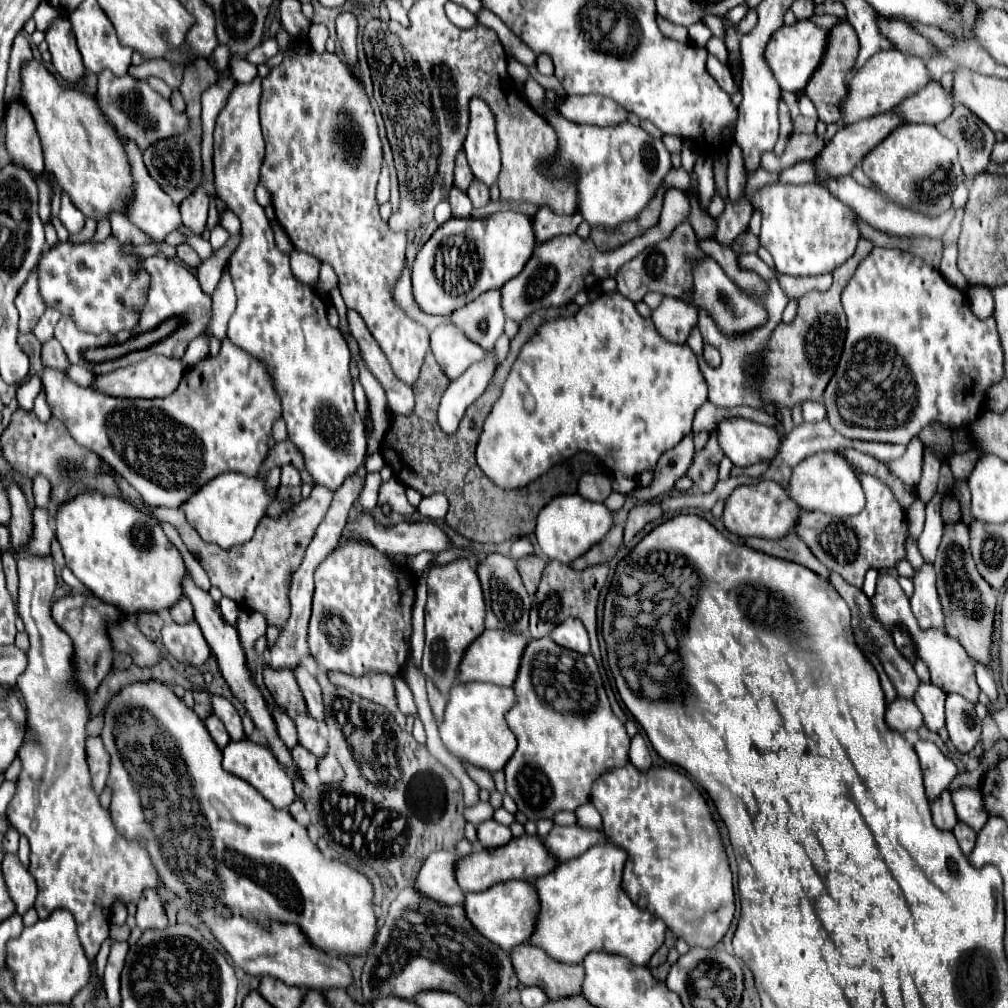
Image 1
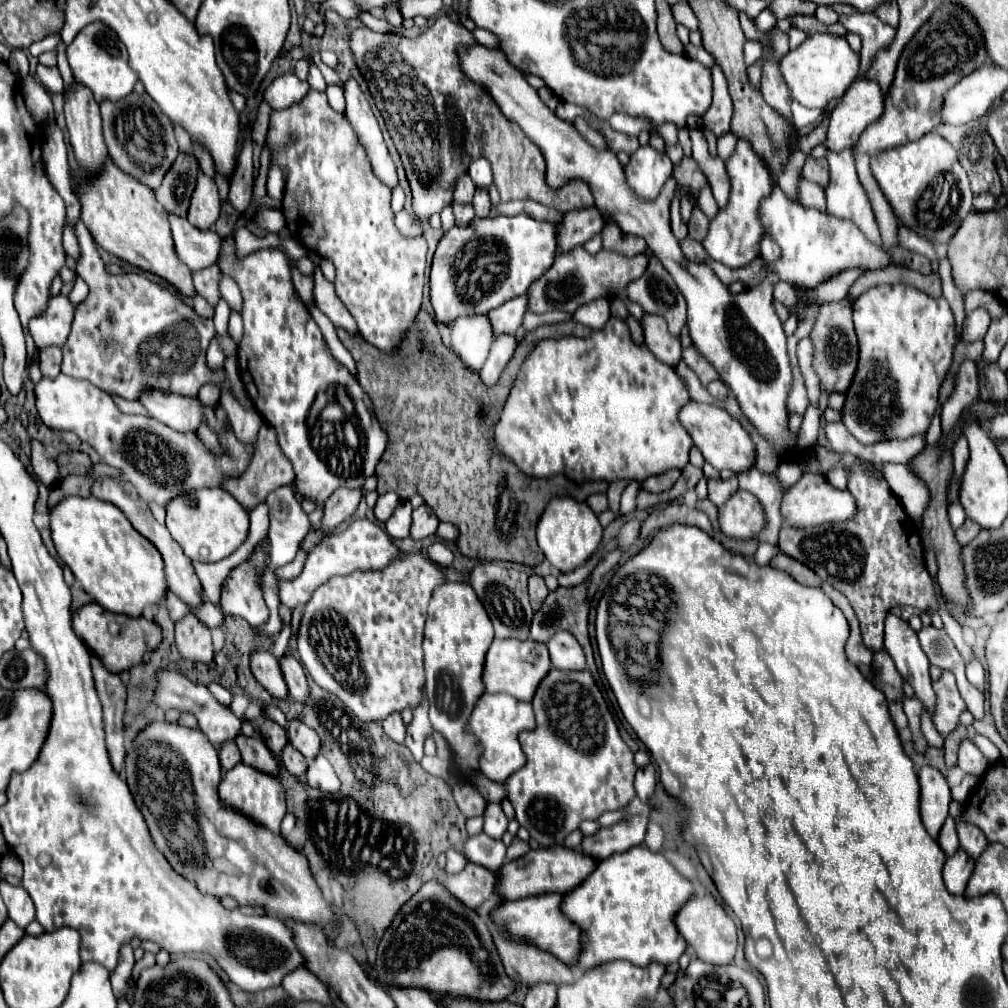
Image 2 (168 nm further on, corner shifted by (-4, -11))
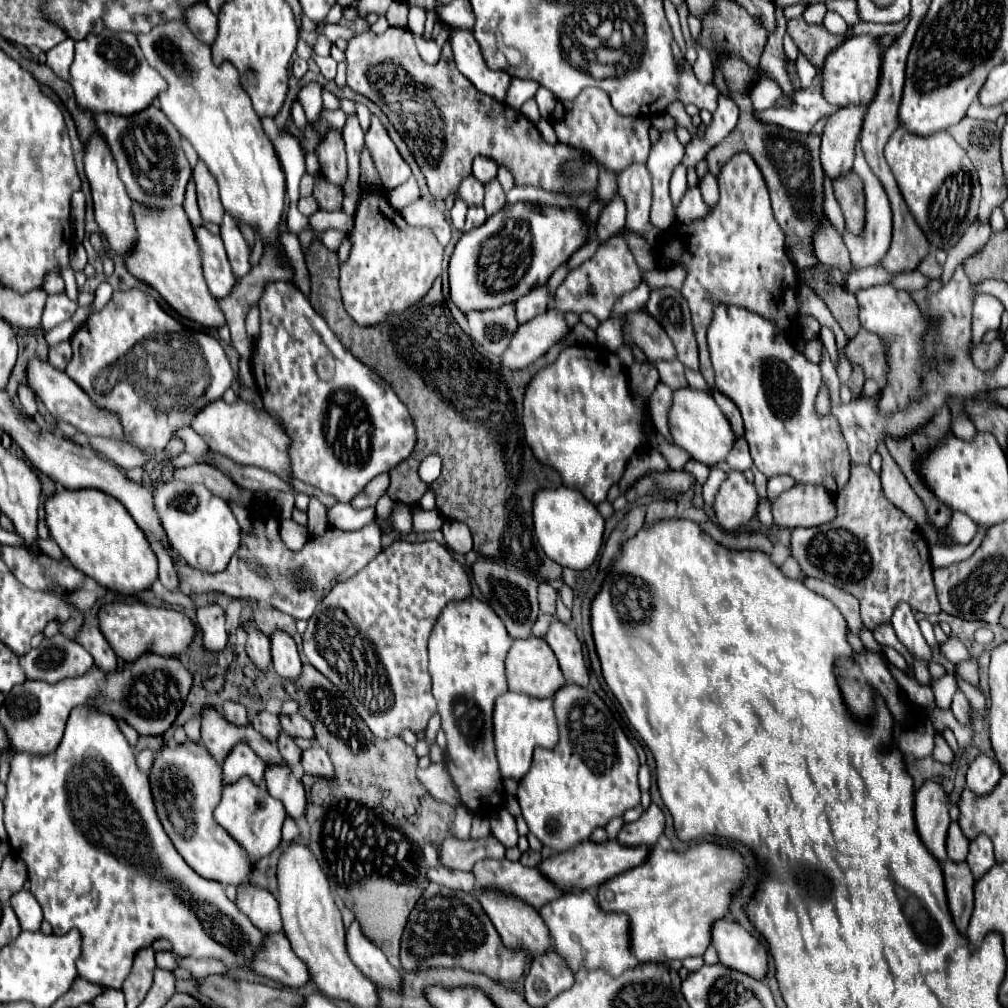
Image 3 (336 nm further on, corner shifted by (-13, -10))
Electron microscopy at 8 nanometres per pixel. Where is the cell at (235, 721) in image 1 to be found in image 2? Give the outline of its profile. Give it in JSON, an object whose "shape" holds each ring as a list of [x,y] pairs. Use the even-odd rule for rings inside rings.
{"shape":[[[242,732],[240,736],[236,736],[236,746],[240,748],[240,754],[242,754],[242,760],[262,772],[268,772],[268,774],[278,774],[278,762],[276,758],[270,754],[268,746],[264,742],[252,742],[250,738],[246,738]]]}

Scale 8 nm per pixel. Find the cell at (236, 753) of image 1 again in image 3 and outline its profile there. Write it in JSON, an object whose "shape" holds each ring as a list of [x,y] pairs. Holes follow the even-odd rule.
{"shape":[[[239,779],[237,783],[225,785],[221,803],[215,809],[215,821],[247,851],[253,867],[281,843],[281,825],[285,817],[287,813],[281,801],[273,799],[267,789],[257,787],[251,779]]]}

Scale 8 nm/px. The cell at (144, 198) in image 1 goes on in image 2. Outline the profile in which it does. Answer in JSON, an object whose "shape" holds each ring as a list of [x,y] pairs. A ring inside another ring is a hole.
{"shape":[[[172,212],[168,214],[168,220],[170,220],[174,250],[176,250],[178,258],[192,272],[212,266],[220,252],[222,238],[212,230],[194,228],[186,218],[180,218]]]}

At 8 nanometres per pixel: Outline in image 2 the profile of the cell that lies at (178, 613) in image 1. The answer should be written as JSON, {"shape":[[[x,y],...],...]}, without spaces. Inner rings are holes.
{"shape":[[[168,592],[166,594],[166,608],[168,608],[168,612],[170,612],[170,618],[172,618],[172,622],[176,624],[176,622],[180,622],[184,616],[188,616],[190,614],[190,608],[178,598],[178,596],[174,596],[172,592]]]}

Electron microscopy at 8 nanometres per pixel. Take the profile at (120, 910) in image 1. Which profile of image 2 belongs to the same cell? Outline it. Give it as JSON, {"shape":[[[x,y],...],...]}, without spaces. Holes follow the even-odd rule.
{"shape":[[[124,944],[124,948],[120,948],[120,960],[116,964],[116,968],[110,974],[110,982],[114,988],[116,998],[122,998],[126,992],[126,980],[130,978],[134,968],[134,956],[132,956],[132,946]]]}

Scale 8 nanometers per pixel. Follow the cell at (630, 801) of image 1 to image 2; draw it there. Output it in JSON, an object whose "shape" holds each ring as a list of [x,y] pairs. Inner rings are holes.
{"shape":[[[692,894],[692,898],[678,910],[676,928],[696,952],[696,956],[708,964],[730,964],[736,952],[736,940],[738,940],[738,928],[732,920],[732,916],[718,904],[718,900],[712,894]]]}

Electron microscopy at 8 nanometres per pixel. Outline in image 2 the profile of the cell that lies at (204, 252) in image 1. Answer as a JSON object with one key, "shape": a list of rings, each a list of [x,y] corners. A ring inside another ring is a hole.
{"shape":[[[220,274],[220,294],[232,310],[240,312],[240,290],[238,290],[238,284],[230,276]]]}

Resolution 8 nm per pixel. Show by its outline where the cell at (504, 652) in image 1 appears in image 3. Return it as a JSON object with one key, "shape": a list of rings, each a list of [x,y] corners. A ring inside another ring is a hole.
{"shape":[[[528,637],[525,639],[515,639],[511,645],[511,651],[507,655],[507,683],[509,683],[509,691],[517,691],[517,693],[525,693],[529,697],[553,697],[557,689],[561,689],[567,681],[559,669],[559,663],[551,651],[551,647],[547,645],[545,639],[539,637]]]}

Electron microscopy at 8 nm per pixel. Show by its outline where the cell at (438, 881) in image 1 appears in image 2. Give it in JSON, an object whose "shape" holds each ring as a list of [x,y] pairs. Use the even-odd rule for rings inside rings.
{"shape":[[[468,862],[462,872],[452,874],[450,878],[446,876],[446,884],[444,870],[440,870],[438,882],[448,888],[448,892],[452,892],[452,896],[456,896],[462,904],[472,908],[478,916],[488,916],[490,910],[502,902],[494,892],[494,872],[472,862]]]}

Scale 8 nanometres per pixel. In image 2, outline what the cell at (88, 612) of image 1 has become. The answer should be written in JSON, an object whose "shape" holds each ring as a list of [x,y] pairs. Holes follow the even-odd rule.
{"shape":[[[90,602],[84,604],[78,612],[72,614],[72,628],[76,632],[76,636],[90,648],[90,652],[94,652],[98,656],[98,660],[104,664],[104,668],[108,668],[112,674],[120,674],[124,670],[130,670],[134,664],[140,664],[144,654],[154,650],[160,644],[160,628],[154,622],[148,622],[146,618],[130,618],[130,616],[122,616],[122,620],[118,618],[118,624],[124,624],[124,632],[112,636],[108,632],[108,624],[114,616],[108,614],[100,604]]]}

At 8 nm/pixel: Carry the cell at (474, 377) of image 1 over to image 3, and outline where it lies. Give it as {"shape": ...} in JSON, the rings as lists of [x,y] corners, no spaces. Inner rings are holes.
{"shape":[[[549,307],[537,319],[519,325],[509,349],[503,353],[503,363],[511,369],[521,369],[531,365],[535,359],[543,357],[553,345],[561,343],[569,335],[569,325],[555,307]]]}

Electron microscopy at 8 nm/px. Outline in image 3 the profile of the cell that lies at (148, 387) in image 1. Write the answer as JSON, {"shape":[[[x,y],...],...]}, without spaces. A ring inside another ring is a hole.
{"shape":[[[233,387],[237,393],[235,403],[225,403],[223,399],[209,403],[205,409],[201,409],[191,427],[201,435],[207,445],[225,457],[229,457],[237,465],[251,465],[265,469],[273,475],[277,475],[283,483],[291,485],[293,473],[291,473],[291,459],[289,459],[289,435],[285,435],[285,429],[269,411],[251,411],[249,403],[239,397],[239,389]]]}

